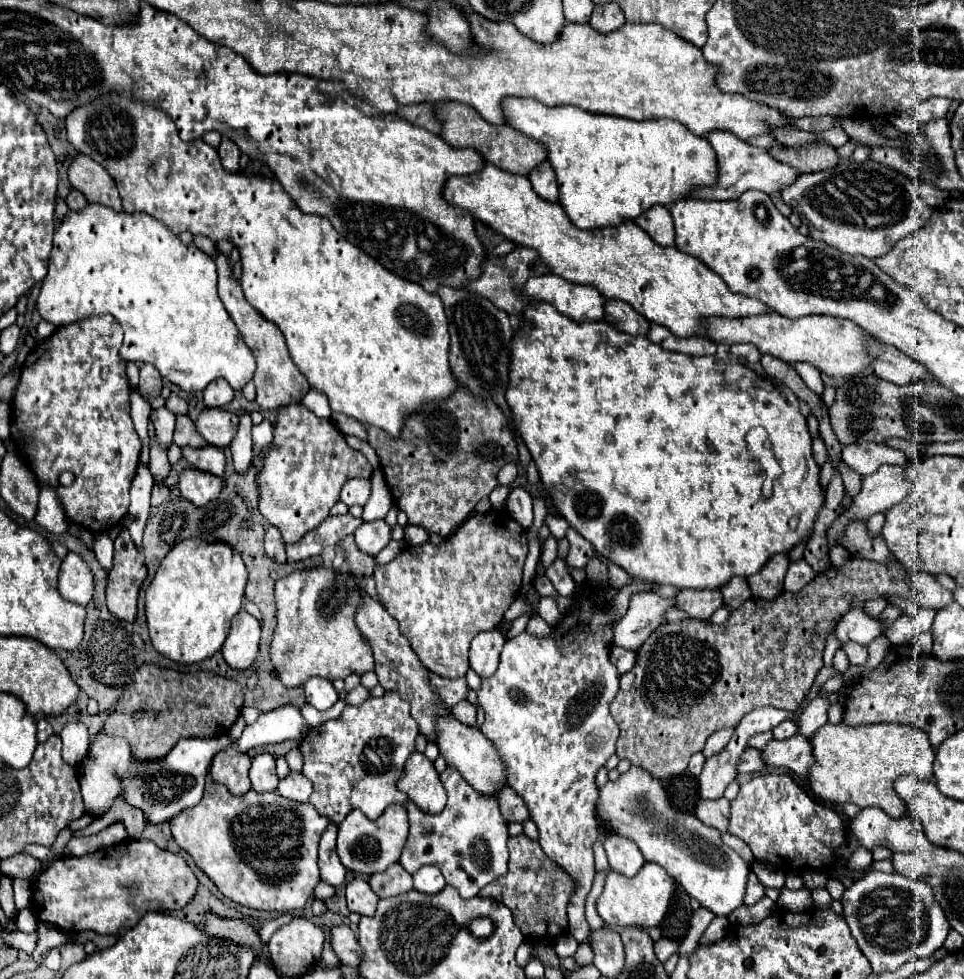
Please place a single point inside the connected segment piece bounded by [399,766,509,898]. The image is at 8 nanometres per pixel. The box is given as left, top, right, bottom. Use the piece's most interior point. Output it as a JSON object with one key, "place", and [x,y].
{"place":[468,841]}

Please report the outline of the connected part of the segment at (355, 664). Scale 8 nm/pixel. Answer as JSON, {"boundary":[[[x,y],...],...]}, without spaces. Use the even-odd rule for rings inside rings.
{"boundary":[[[307,568],[299,572],[291,572],[289,576],[283,576],[275,584],[275,602],[277,602],[277,628],[271,644],[271,660],[277,668],[277,676],[281,682],[289,688],[303,686],[309,678],[319,676],[327,680],[345,680],[349,674],[363,676],[365,672],[373,672],[373,654],[371,646],[365,642],[361,630],[355,624],[355,614],[363,606],[363,594],[361,594],[361,582],[355,578],[353,572],[341,570],[335,572],[333,580],[333,568]]]}

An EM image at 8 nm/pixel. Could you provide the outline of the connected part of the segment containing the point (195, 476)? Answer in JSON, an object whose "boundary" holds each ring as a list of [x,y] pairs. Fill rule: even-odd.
{"boundary":[[[185,468],[179,476],[181,496],[191,500],[195,506],[203,506],[203,504],[209,504],[211,500],[215,500],[215,496],[219,496],[221,488],[223,488],[221,478],[201,472],[197,468]]]}

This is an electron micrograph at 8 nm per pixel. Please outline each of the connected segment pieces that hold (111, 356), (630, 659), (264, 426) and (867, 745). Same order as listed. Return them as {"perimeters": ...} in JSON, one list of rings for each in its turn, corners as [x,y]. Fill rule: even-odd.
{"perimeters":[[[[91,316],[67,326],[59,326],[47,340],[39,342],[25,360],[21,370],[21,384],[11,404],[11,434],[15,446],[23,452],[39,484],[57,488],[69,522],[89,528],[93,534],[117,526],[129,508],[129,486],[139,466],[141,442],[135,434],[129,414],[131,386],[119,348],[123,330],[113,316]],[[69,470],[75,480],[71,486],[59,486],[57,478]]],[[[613,646],[611,648],[611,660],[617,666],[617,672],[625,674],[625,672],[629,672],[635,666],[635,662],[637,662],[637,650],[625,650],[625,648]]],[[[263,420],[261,424],[253,426],[253,444],[257,448],[267,448],[273,440],[273,424],[269,420]]],[[[825,724],[811,738],[815,764],[807,772],[811,790],[833,804],[851,802],[859,808],[879,806],[891,818],[905,816],[905,804],[893,790],[893,782],[901,774],[915,774],[921,780],[933,776],[935,752],[927,736],[911,726],[901,724]]]]}

